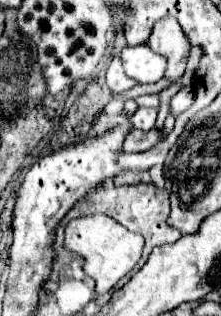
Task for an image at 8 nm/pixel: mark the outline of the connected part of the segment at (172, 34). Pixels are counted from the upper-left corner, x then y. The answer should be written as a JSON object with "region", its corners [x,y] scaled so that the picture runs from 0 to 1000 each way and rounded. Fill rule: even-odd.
{"region":[[[738,57],[692,82],[683,120],[665,133],[692,165],[756,184],[747,247],[801,253],[837,228],[837,196],[855,171],[855,133],[792,57]]]}

